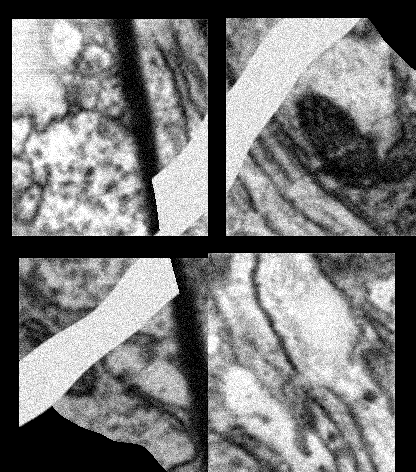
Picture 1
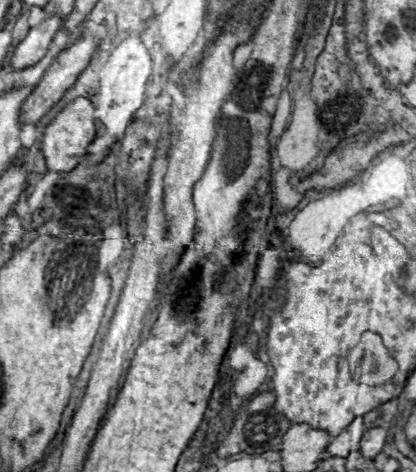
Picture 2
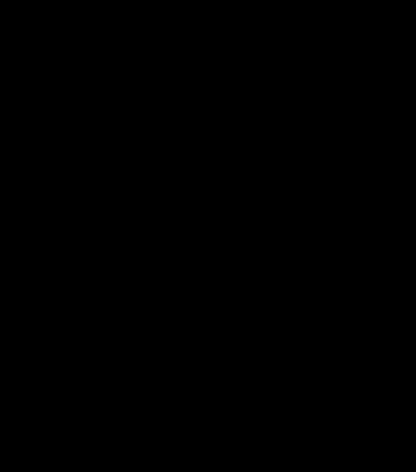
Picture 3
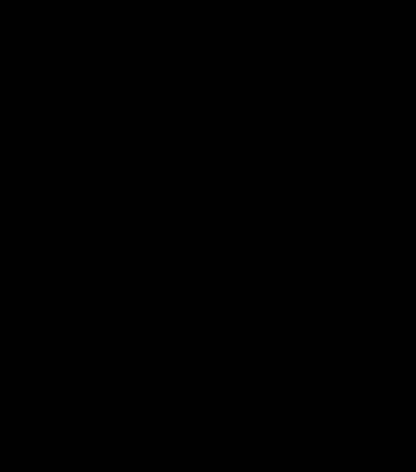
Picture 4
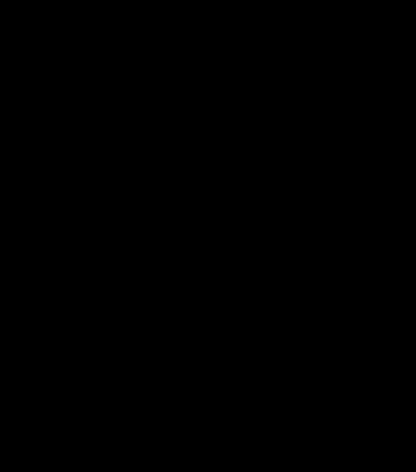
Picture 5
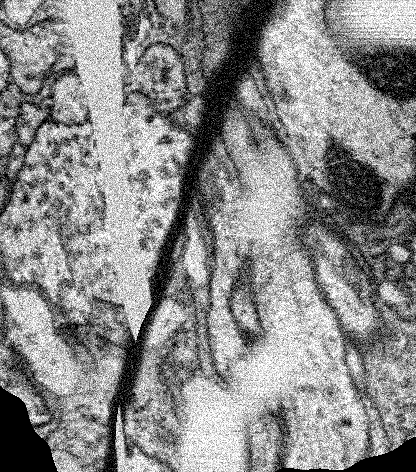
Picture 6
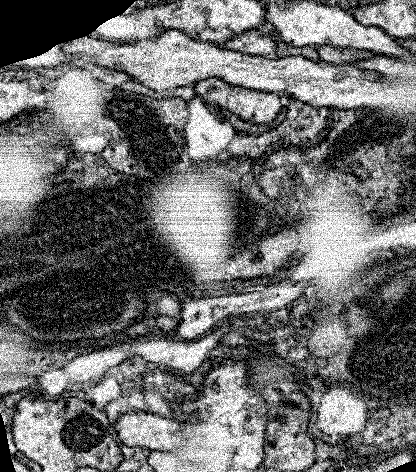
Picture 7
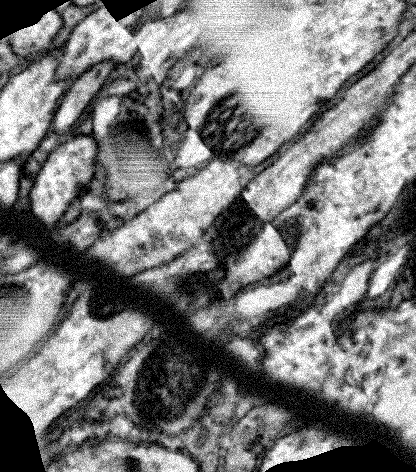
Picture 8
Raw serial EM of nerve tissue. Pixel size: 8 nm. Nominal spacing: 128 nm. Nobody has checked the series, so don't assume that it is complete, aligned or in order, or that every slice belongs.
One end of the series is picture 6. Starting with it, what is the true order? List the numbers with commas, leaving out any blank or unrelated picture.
6, 1, 2, 8, 7

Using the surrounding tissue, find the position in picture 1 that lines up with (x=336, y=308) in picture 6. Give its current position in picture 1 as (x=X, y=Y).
(x=342, y=281)

